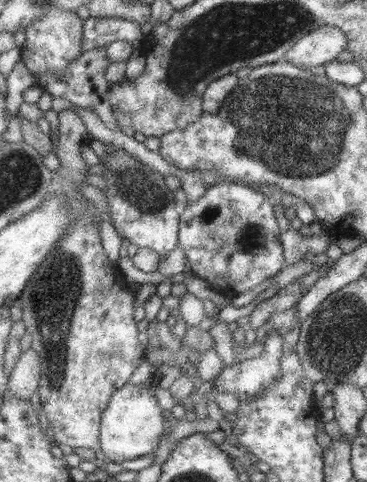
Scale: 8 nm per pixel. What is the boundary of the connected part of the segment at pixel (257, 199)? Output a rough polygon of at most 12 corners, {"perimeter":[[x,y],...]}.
{"perimeter":[[209,185],[179,211],[177,246],[219,293],[276,275],[264,194]]}

